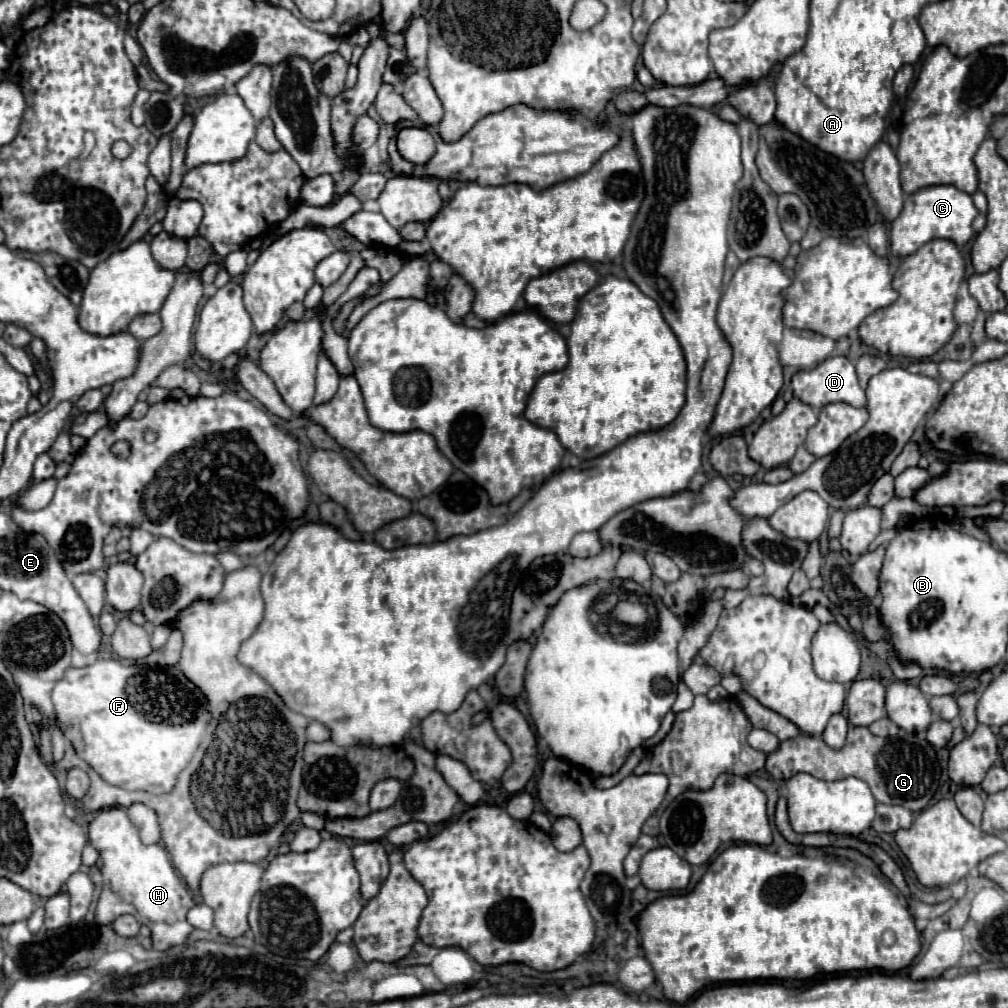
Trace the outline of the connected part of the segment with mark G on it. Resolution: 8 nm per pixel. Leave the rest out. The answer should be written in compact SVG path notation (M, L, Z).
M851 727L843 749L835 751L825 745L821 737L797 735L781 743L779 751L767 755L767 771L787 781L795 773L809 773L823 781L841 781L847 777L859 777L865 781L879 803L901 805L913 813L919 813L933 799L939 785L939 763L935 749L923 735L901 731L895 737L875 737L867 727Z

